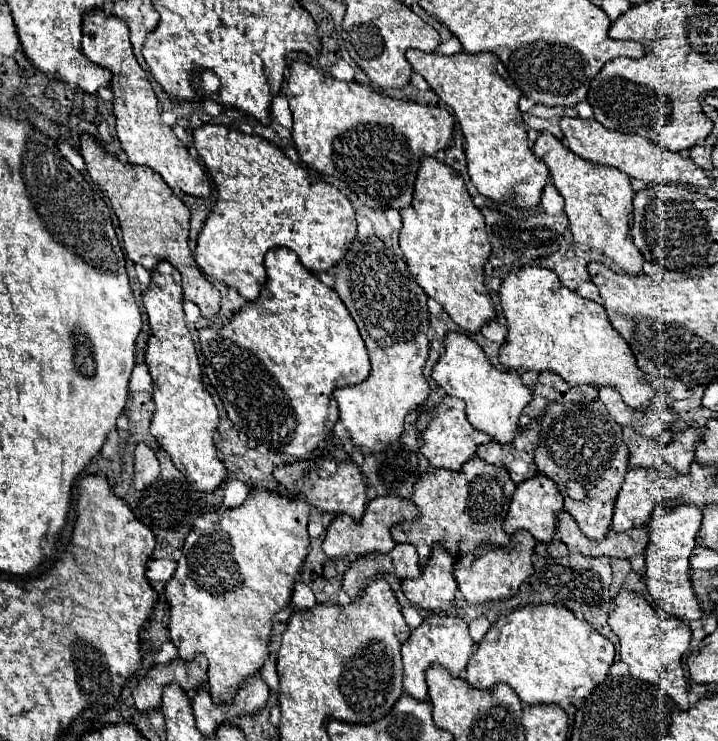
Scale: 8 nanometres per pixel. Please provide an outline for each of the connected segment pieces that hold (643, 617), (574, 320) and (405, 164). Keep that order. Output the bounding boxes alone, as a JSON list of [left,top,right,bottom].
[[608,588,692,708],[498,266,652,410],[286,60,454,210]]

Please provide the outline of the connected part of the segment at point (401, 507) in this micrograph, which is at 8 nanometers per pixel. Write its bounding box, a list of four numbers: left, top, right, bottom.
[322,494,418,560]

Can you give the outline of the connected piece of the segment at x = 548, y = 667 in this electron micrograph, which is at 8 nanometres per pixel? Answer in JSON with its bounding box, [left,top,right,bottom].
[466,604,614,704]

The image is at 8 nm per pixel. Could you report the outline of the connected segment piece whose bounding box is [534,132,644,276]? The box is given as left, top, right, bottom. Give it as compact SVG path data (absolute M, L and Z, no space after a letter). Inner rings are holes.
M540 132L534 144L534 154L538 160L546 162L554 186L564 196L566 202L564 212L568 214L574 242L606 254L628 274L634 276L640 274L644 258L634 246L630 236L630 216L632 216L632 196L634 196L630 178L618 168L592 164L576 156L550 132Z

